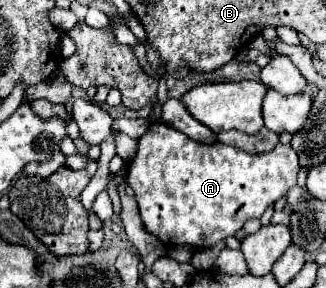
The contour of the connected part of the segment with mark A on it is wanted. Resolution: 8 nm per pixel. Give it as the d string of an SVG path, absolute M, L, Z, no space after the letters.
M155 122L139 138L139 152L127 170L127 182L135 190L139 202L139 214L149 234L157 236L163 244L185 244L189 248L209 248L219 240L233 236L249 218L261 218L261 214L289 188L297 184L297 154L287 144L277 144L273 150L263 154L249 154L241 148L213 142L201 144L187 138L183 132Z

